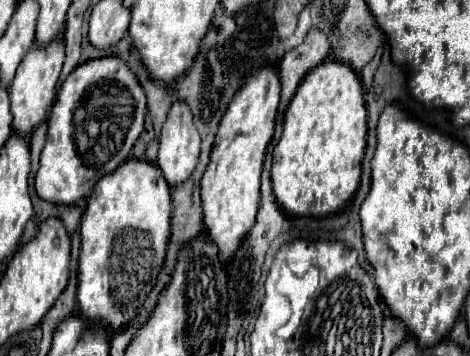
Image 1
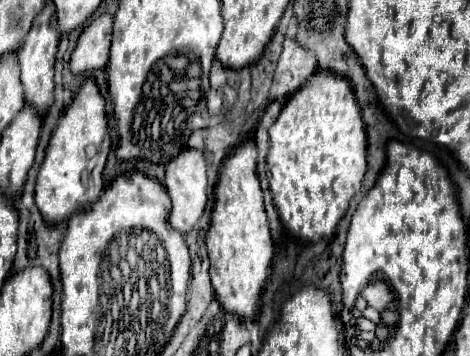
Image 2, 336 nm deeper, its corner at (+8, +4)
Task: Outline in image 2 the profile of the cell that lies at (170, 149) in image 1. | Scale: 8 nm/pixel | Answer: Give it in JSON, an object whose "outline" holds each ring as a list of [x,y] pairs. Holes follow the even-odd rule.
{"outline":[[[184,148],[166,164],[166,178],[164,186],[172,198],[172,212],[170,212],[170,224],[178,232],[186,234],[194,228],[200,214],[204,212],[204,206],[208,202],[208,184],[206,184],[206,162],[204,154],[196,148]]]}

